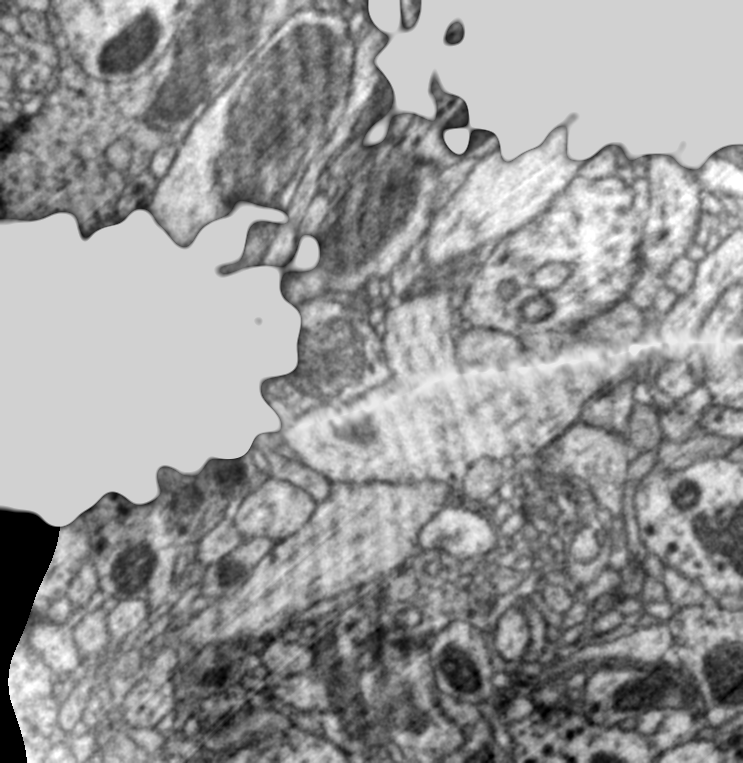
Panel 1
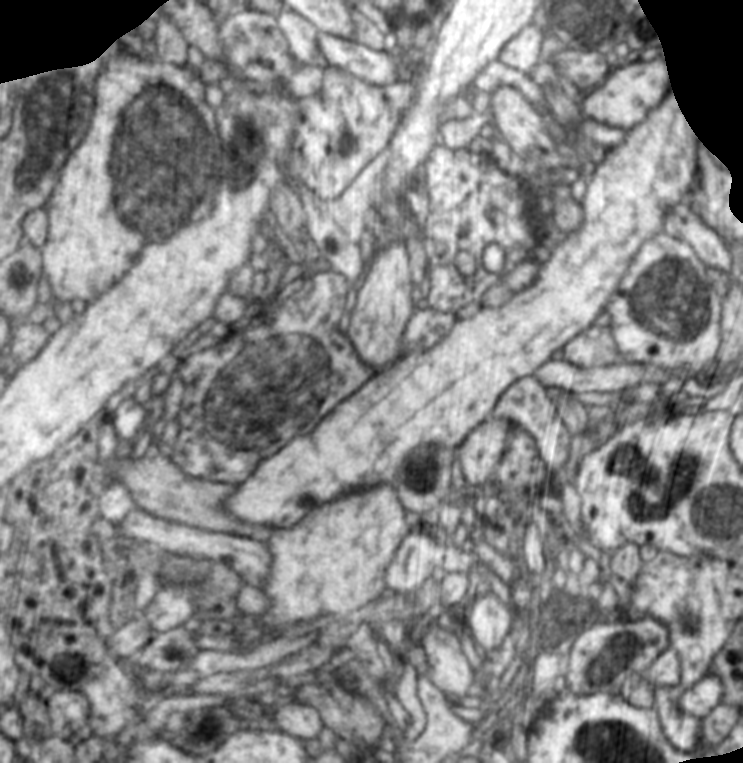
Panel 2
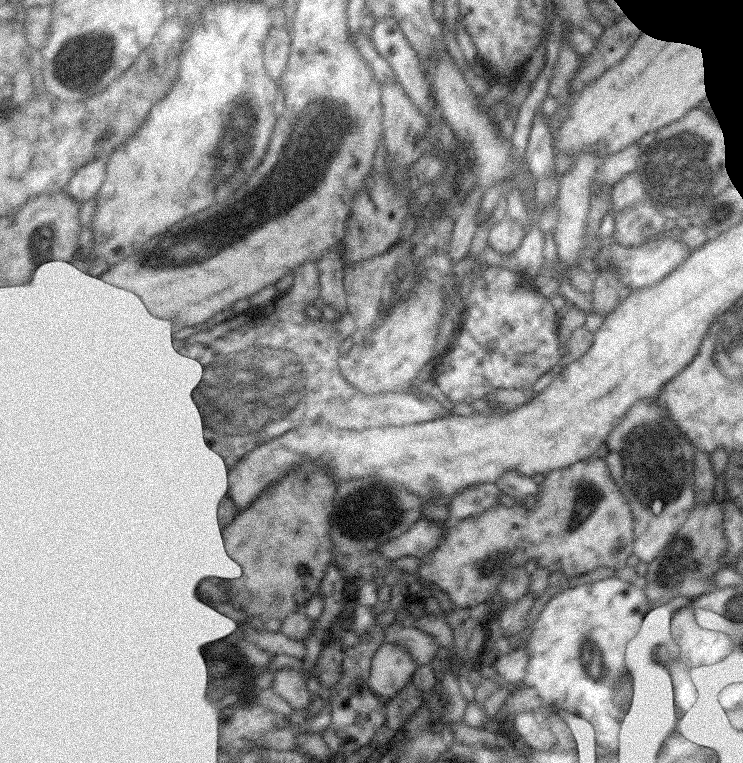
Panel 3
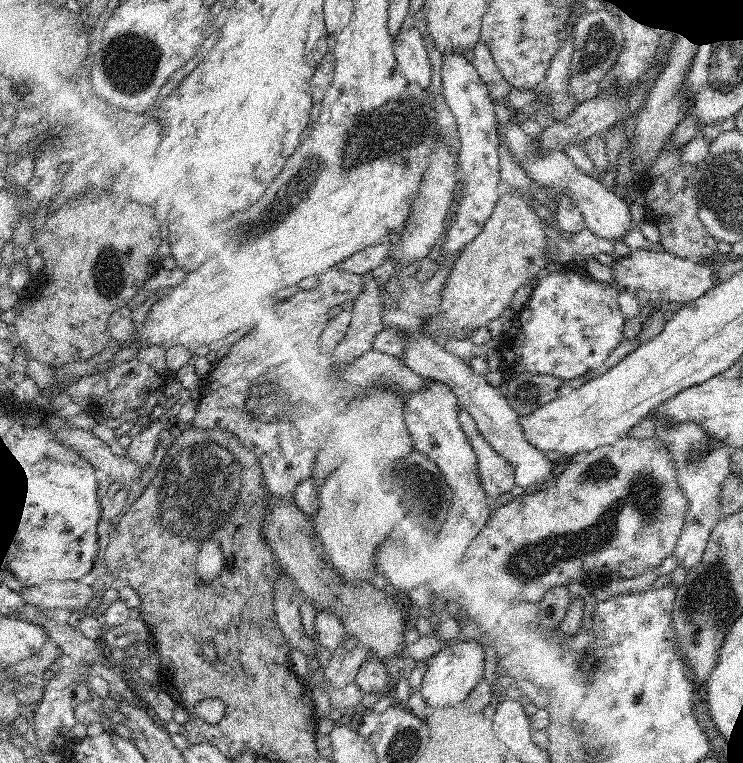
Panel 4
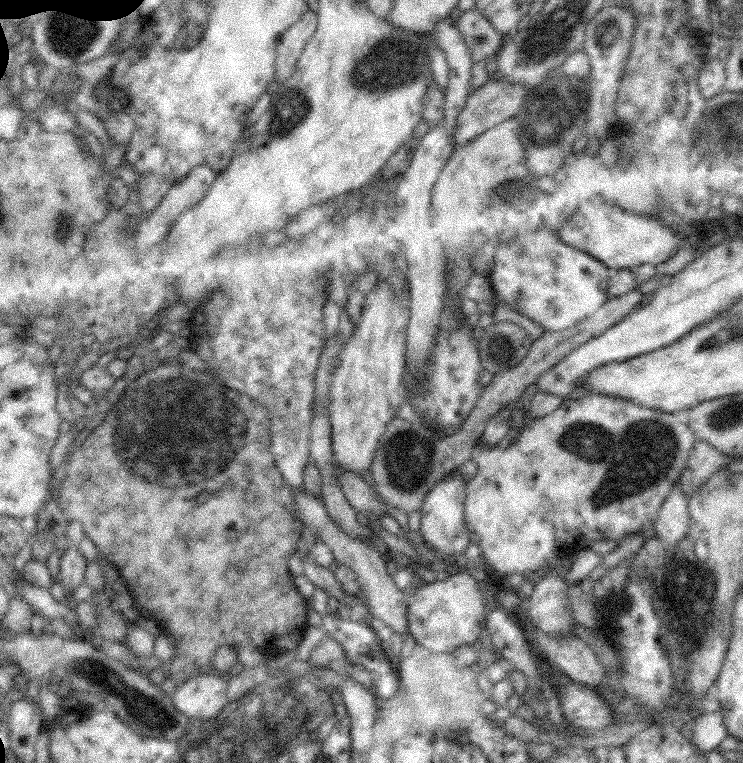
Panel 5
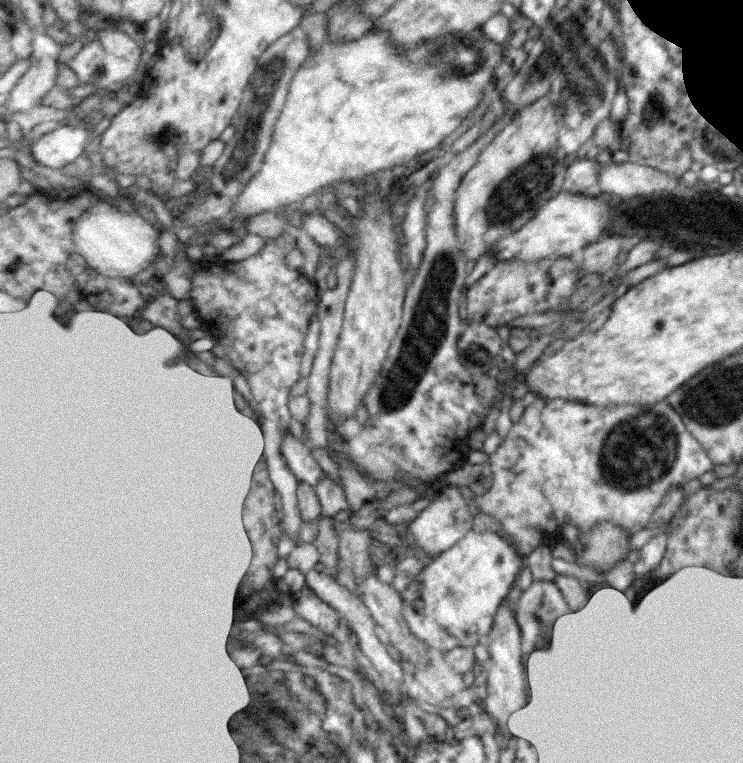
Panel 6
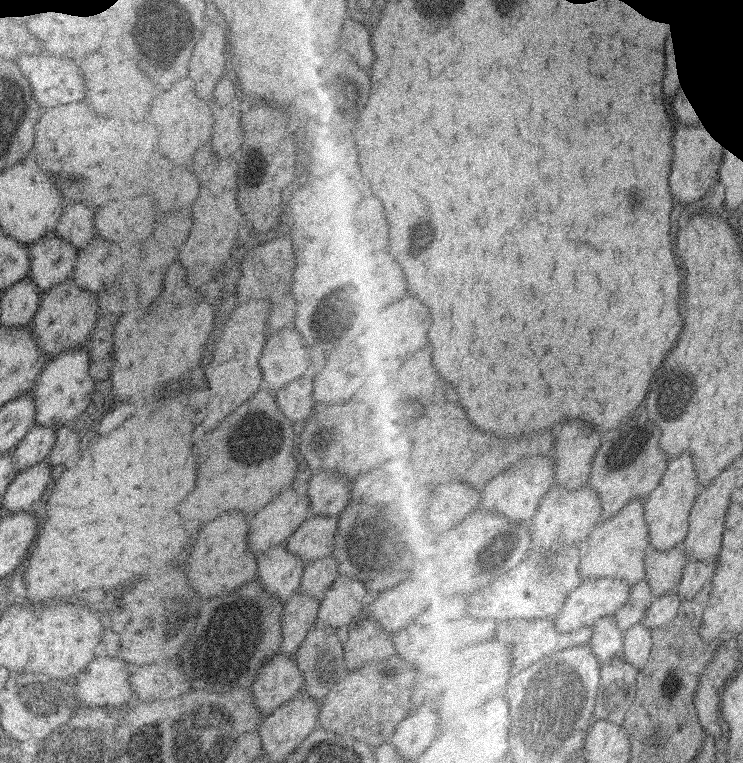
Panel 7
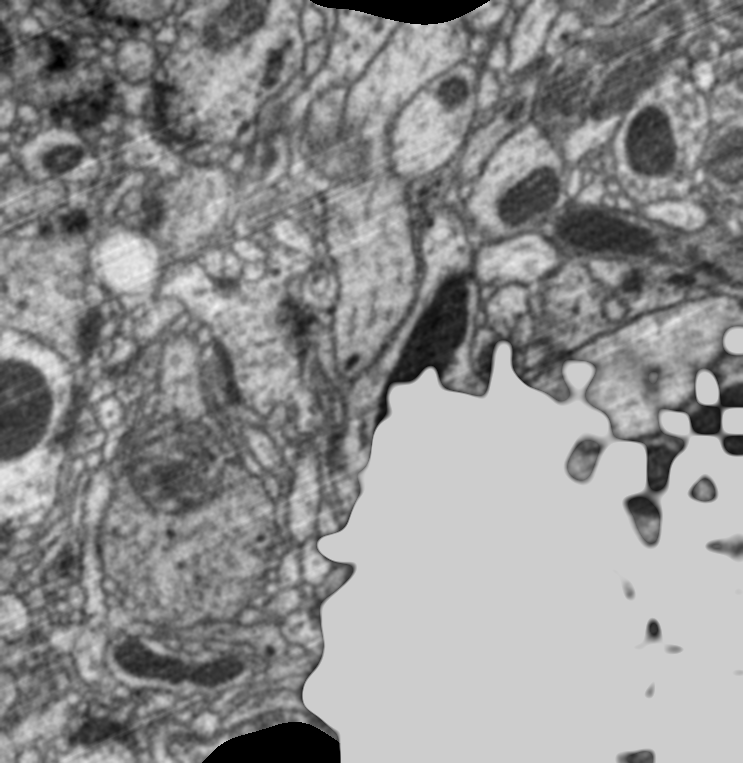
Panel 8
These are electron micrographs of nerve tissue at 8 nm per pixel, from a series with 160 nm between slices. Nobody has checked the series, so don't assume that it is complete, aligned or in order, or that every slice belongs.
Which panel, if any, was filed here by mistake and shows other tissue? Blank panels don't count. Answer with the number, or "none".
7

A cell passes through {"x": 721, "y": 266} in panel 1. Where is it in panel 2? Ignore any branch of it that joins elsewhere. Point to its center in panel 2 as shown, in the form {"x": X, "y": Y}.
{"x": 683, "y": 222}

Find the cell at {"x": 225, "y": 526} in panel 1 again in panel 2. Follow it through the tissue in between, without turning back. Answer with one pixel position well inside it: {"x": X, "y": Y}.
{"x": 129, "y": 640}

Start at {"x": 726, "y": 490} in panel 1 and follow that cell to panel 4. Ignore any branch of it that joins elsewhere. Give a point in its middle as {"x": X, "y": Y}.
{"x": 635, "y": 684}

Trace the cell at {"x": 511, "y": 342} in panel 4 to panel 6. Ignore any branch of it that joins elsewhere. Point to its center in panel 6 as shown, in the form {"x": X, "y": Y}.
{"x": 505, "y": 293}

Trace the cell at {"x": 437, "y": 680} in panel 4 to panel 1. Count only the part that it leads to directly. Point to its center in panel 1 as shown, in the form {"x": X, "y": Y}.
{"x": 514, "y": 633}

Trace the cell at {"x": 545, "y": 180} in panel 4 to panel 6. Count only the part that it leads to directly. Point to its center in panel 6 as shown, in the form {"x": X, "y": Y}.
{"x": 629, "y": 179}

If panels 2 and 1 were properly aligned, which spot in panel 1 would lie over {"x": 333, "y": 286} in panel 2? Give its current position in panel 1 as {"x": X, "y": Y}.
{"x": 370, "y": 279}

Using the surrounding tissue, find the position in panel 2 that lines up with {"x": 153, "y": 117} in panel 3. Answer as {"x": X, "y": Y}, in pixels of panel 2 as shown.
{"x": 62, "y": 156}

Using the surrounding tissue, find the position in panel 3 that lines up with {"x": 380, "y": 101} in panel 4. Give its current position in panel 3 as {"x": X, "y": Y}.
{"x": 339, "y": 85}

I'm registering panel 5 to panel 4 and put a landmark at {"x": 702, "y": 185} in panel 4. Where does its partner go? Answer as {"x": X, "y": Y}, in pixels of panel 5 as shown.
{"x": 688, "y": 135}

